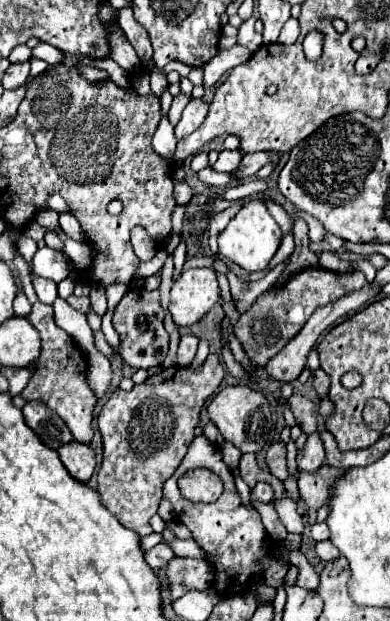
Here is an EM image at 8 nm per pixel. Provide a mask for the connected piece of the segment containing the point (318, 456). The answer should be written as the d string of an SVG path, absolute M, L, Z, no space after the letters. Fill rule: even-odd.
M316 433L308 435L308 441L298 451L296 461L298 461L298 469L306 471L306 473L316 473L324 465L324 461L326 461L324 445L322 445L322 439Z

